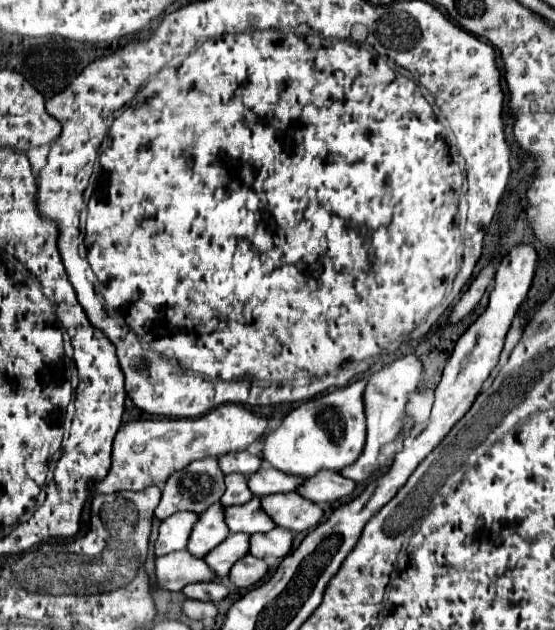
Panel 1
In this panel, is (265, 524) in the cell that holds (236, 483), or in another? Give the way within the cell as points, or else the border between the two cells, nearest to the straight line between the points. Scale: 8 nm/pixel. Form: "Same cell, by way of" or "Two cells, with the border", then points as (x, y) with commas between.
Two cells, with the border (223, 506), (228, 507), (233, 505), (243, 505), (243, 503), (248, 503), (254, 496)

